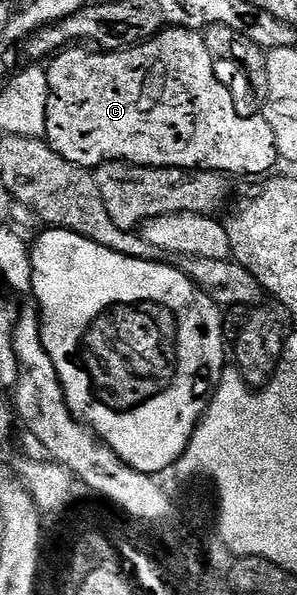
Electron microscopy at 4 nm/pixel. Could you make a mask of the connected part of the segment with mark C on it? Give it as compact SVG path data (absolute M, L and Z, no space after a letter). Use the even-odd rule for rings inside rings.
M167 27L151 39L126 47L129 47L126 51L113 51L110 55L88 55L83 49L84 46L70 45L52 60L53 64L48 64L49 100L47 101L47 125L45 126L44 138L54 155L61 155L75 165L90 169L96 169L103 163L128 161L137 163L140 167L175 167L189 173L196 170L216 171L229 177L232 175L261 175L260 177L265 177L274 170L272 167L279 163L279 156L275 145L275 133L271 133L271 125L264 117L244 119L237 112L237 107L233 104L232 93L221 84L221 79L217 76L217 67L213 64L215 56L209 50L209 44L205 42L205 36L202 32L189 31L186 27Z

